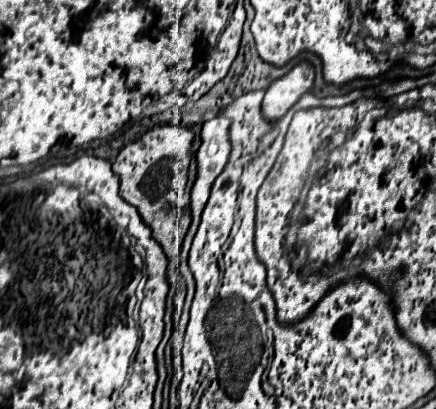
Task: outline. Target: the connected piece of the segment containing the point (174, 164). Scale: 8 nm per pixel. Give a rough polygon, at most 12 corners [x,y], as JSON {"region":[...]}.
{"region":[[158,126],[112,162],[178,276],[194,132]]}

